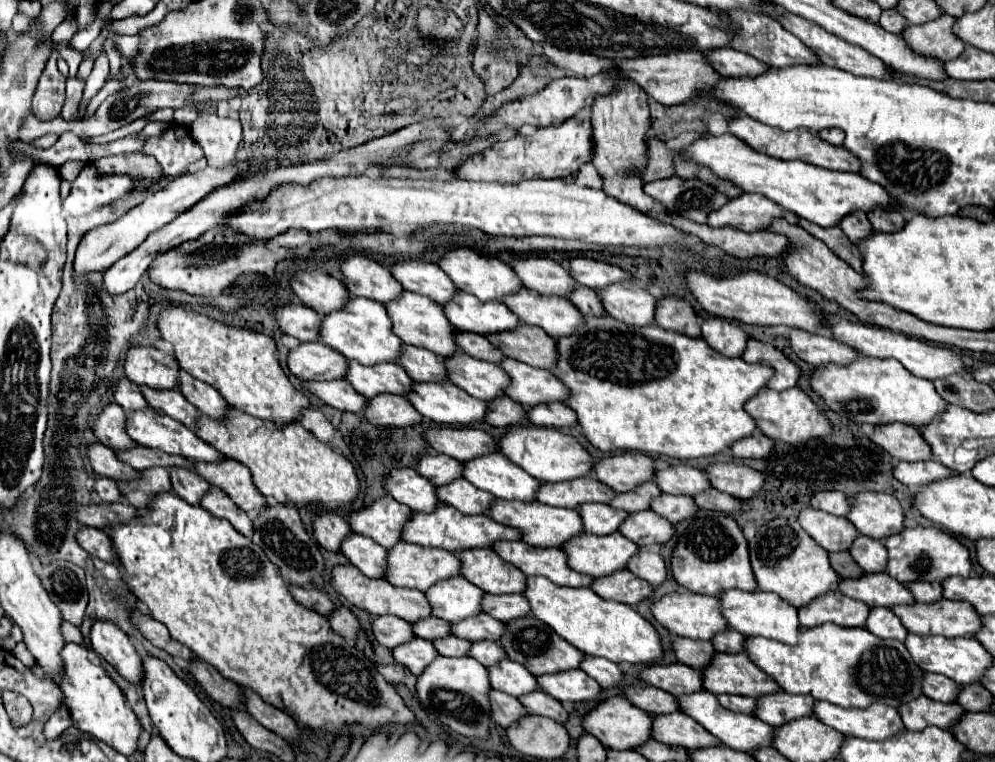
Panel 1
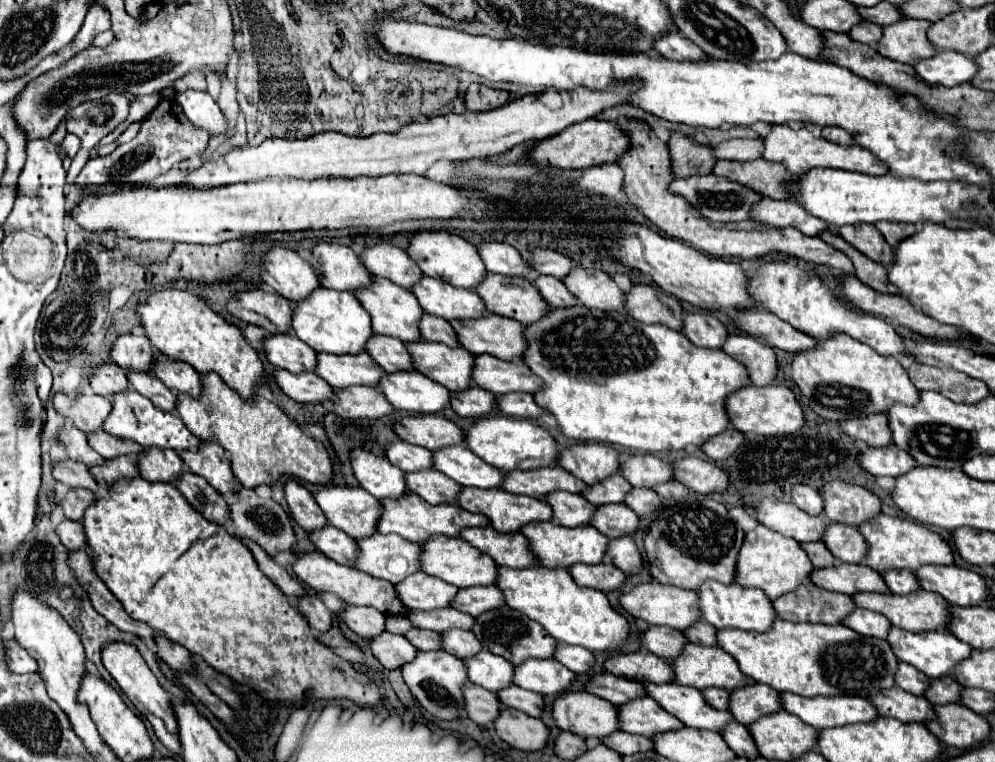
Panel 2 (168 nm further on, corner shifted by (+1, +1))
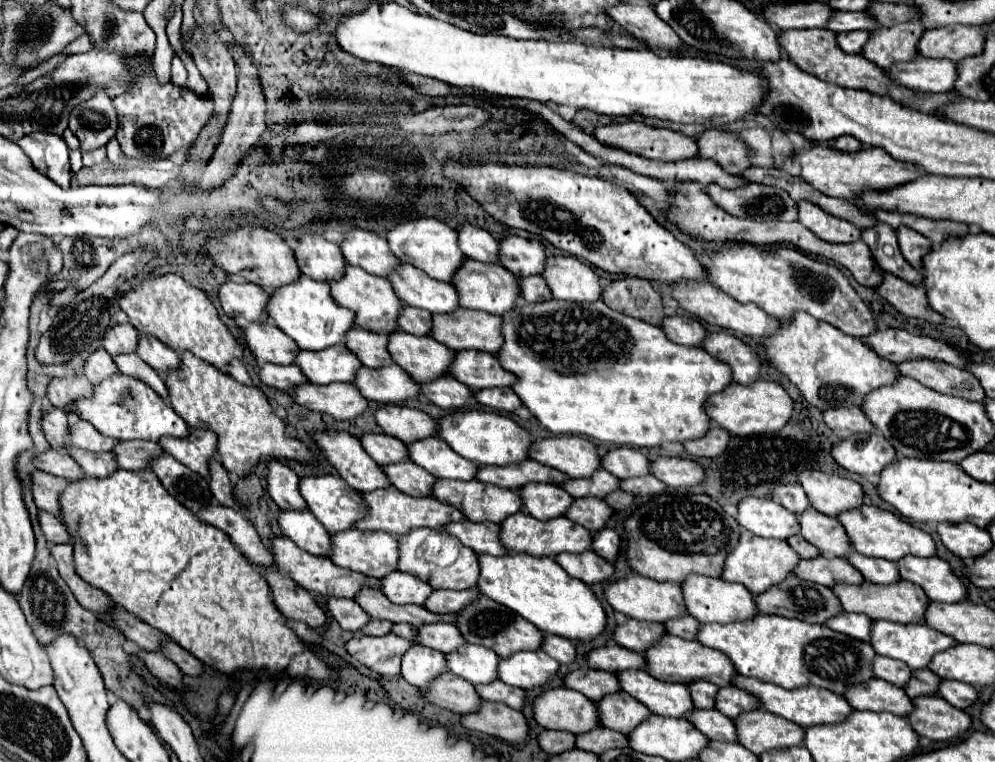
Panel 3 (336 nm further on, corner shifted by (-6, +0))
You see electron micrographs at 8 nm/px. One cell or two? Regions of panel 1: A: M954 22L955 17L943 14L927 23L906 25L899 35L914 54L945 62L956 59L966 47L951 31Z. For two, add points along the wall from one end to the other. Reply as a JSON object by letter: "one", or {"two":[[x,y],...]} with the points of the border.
{"A":"one"}

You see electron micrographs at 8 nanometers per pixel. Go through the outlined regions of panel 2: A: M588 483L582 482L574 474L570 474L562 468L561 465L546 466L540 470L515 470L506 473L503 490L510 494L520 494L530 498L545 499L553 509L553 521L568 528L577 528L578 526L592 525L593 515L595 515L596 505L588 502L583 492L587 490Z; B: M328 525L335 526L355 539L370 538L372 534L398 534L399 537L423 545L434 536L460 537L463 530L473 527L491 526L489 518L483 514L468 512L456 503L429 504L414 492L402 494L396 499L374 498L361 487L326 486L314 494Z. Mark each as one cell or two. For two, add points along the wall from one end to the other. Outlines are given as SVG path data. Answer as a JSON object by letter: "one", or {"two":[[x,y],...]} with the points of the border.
{"A":{"two":[[581,495],[556,489],[543,498]]},"B":{"two":[[380,500],[381,514],[376,523],[376,530],[378,532]]}}

